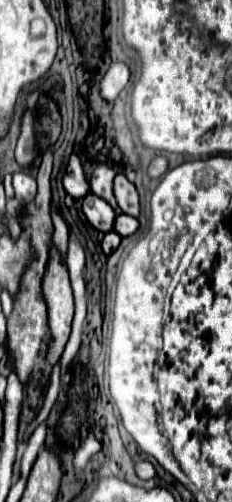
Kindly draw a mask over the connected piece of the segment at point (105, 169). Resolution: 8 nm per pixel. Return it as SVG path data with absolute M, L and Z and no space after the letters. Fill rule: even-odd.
M98 165L92 173L92 177L88 179L90 183L90 191L98 197L102 197L104 201L108 201L108 205L114 209L118 207L116 205L116 199L114 199L114 193L112 193L112 179L114 179L116 171L108 165Z

